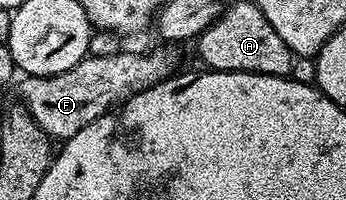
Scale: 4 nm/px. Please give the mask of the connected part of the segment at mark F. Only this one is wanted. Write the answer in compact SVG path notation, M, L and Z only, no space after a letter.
M159 45L156 51L147 51L142 55L139 51L123 51L120 55L95 55L88 54L86 59L73 65L73 69L65 69L65 73L56 75L29 75L18 80L19 95L22 106L27 108L33 121L45 129L52 140L66 141L72 139L85 125L97 121L97 117L108 114L112 109L118 108L120 104L136 95L138 91L149 89L161 81L170 79L172 75L180 70L179 51L175 45Z

